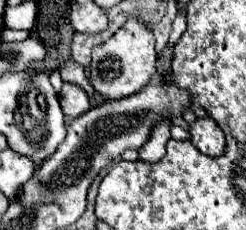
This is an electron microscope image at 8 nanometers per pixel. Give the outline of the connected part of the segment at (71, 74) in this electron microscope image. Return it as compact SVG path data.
M73 59L71 61L67 61L67 65L63 65L63 69L61 69L61 79L65 81L65 83L73 83L73 85L79 85L87 95L89 95L89 99L93 99L93 95L95 95L95 89L91 87L91 83L89 83L89 79L85 77L85 73L83 73L83 67L79 65L79 63L75 63Z

